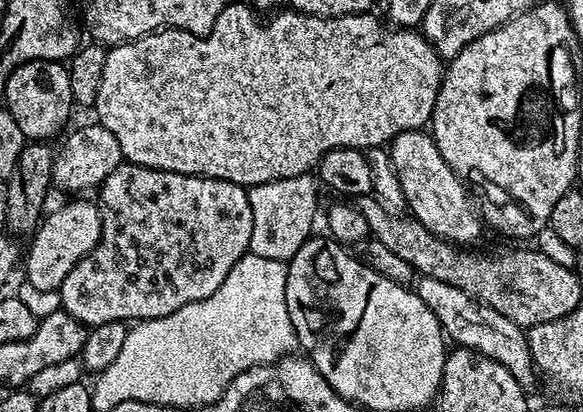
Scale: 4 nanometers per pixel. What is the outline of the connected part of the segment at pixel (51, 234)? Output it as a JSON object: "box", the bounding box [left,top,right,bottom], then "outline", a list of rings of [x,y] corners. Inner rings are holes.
{"box":[22,198,100,290],"outline":[[[88,198],[69,199],[72,201],[62,205],[57,212],[49,211],[31,237],[32,245],[26,248],[22,268],[28,271],[27,283],[38,290],[59,289],[62,278],[66,278],[76,263],[90,254],[90,250],[94,250],[94,246],[100,242],[100,209],[93,201],[91,204],[84,199]]]}

